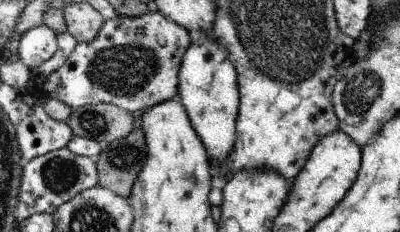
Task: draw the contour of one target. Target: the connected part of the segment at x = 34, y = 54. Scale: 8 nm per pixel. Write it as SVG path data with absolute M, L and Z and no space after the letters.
M46 24L32 27L21 36L18 54L19 60L31 70L51 59L59 49L59 37Z

